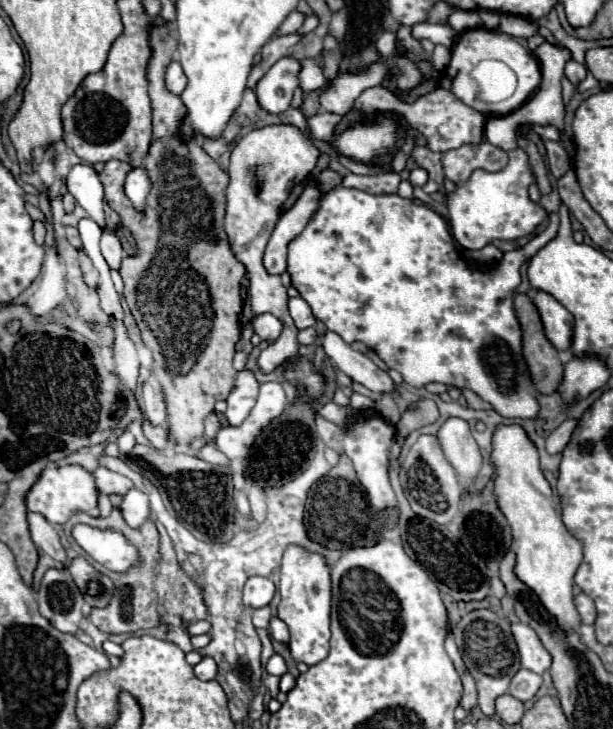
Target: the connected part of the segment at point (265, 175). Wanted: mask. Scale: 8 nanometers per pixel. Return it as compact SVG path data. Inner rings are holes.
M269 125L247 133L231 151L229 163L229 187L227 187L227 215L225 231L229 235L229 245L233 255L245 265L249 273L249 297L255 316L263 313L275 315L283 323L281 337L261 351L257 367L261 373L277 371L287 365L289 359L299 355L297 327L287 311L287 289L279 275L269 275L263 267L263 251L271 237L271 231L279 219L279 207L289 197L295 183L303 181L319 159L319 151L309 137L305 137L297 127L291 125Z

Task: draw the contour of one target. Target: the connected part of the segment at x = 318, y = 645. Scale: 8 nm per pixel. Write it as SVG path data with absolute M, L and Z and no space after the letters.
M289 547L281 561L279 581L281 601L277 605L277 617L289 627L289 649L295 661L315 665L327 657L329 651L329 609L331 609L331 577L325 559L317 553L309 553L303 547Z

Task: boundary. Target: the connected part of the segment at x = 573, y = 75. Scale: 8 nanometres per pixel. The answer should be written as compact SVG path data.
M569 59L569 61L567 61L567 65L565 65L565 77L567 77L573 85L581 83L581 81L585 79L585 75L587 75L585 65L581 65L581 63L573 61L573 59Z

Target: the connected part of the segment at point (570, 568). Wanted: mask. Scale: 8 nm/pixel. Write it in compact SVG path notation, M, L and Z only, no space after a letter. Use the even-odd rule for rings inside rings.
M501 425L493 435L491 457L497 471L497 505L513 533L513 551L517 555L515 575L535 591L563 631L575 631L581 623L573 603L573 575L583 561L583 549L561 521L561 505L553 499L551 485L541 473L537 449L519 425Z

